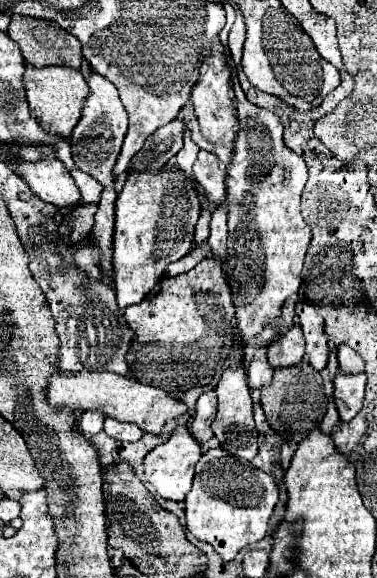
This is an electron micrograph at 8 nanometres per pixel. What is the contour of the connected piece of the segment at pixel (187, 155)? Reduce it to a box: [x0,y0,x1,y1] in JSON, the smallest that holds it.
[175,128,199,192]

